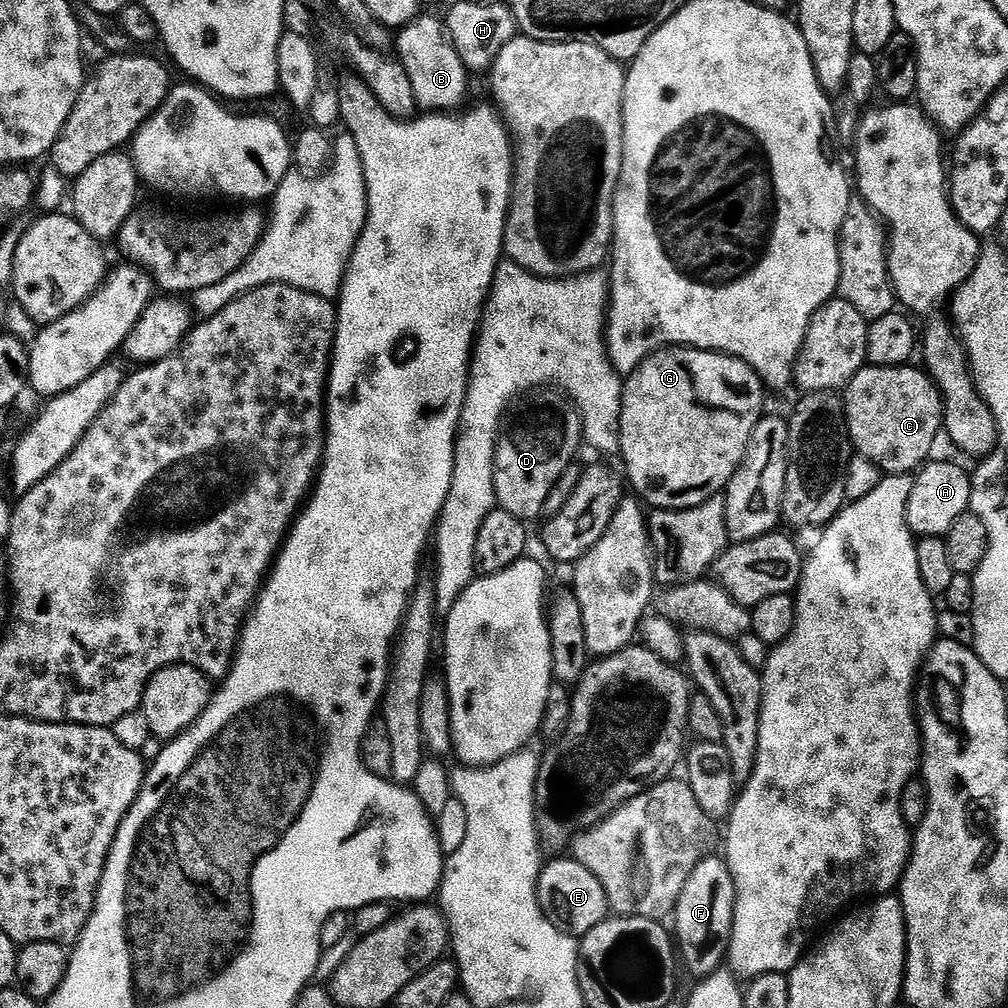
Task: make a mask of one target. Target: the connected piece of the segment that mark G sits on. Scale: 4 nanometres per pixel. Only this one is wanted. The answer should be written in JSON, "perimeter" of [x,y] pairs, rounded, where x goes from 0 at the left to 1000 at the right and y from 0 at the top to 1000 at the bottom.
{"perimeter":[[[660,343],[654,349],[642,353],[629,368],[622,370],[619,377],[617,391],[617,415],[615,416],[615,447],[614,455],[619,455],[618,467],[621,469],[622,479],[632,493],[640,501],[651,506],[674,506],[676,504],[691,504],[706,492],[713,492],[721,484],[724,474],[738,457],[744,435],[750,426],[750,420],[759,412],[758,392],[760,386],[754,373],[740,359],[727,353],[719,353],[717,349],[698,349],[695,345],[680,345],[678,343]]]}

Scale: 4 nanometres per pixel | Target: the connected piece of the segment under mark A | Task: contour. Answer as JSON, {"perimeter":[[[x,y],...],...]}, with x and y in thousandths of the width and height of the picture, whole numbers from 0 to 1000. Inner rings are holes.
{"perimeter":[[[929,456],[918,459],[908,469],[903,486],[903,498],[899,502],[901,524],[910,533],[939,533],[941,526],[964,503],[964,474],[961,465],[952,460],[943,460],[940,456]]]}

